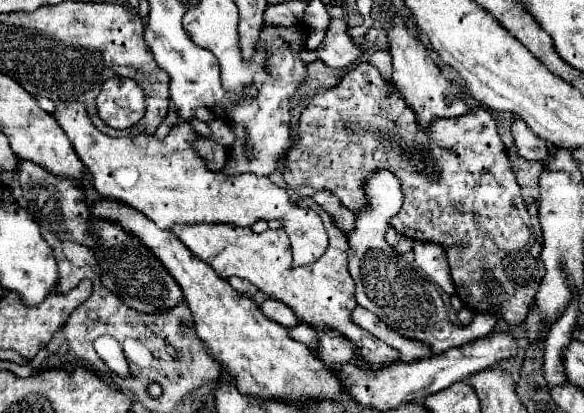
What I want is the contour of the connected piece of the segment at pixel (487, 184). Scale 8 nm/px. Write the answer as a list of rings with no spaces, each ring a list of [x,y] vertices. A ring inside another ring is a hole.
[[[361,62],[337,86],[311,92],[309,104],[303,110],[297,128],[299,142],[287,152],[283,174],[285,182],[299,196],[313,196],[317,190],[327,188],[343,202],[345,208],[357,212],[365,204],[361,190],[363,180],[375,168],[389,168],[399,176],[405,196],[399,214],[391,218],[391,226],[413,240],[433,240],[445,244],[451,278],[461,302],[475,312],[497,312],[499,318],[503,318],[511,328],[517,326],[519,316],[525,316],[529,310],[529,300],[533,300],[545,268],[539,258],[541,242],[533,232],[531,216],[521,198],[519,184],[489,110],[473,108],[469,114],[459,118],[433,120],[429,134],[423,134],[417,128],[413,110],[405,104],[397,88],[391,82],[385,82],[373,64]],[[483,268],[491,270],[503,284],[501,298],[487,300],[485,286],[481,282]]]

